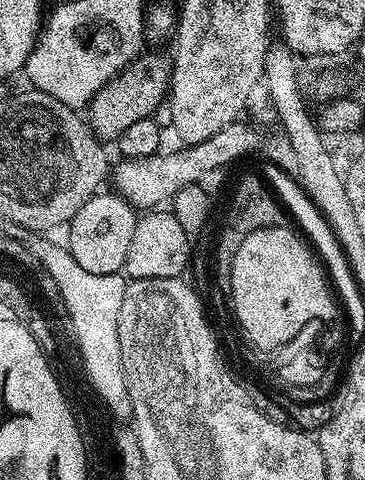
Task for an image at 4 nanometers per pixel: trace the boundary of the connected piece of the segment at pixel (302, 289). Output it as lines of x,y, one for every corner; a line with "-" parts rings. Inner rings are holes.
284,224
249,232
249,236
241,240
231,261
231,306
243,329
242,337
255,338
259,349
287,342
307,318
327,318
337,305
337,298
327,298
327,289
332,284
323,262
315,250
290,228

